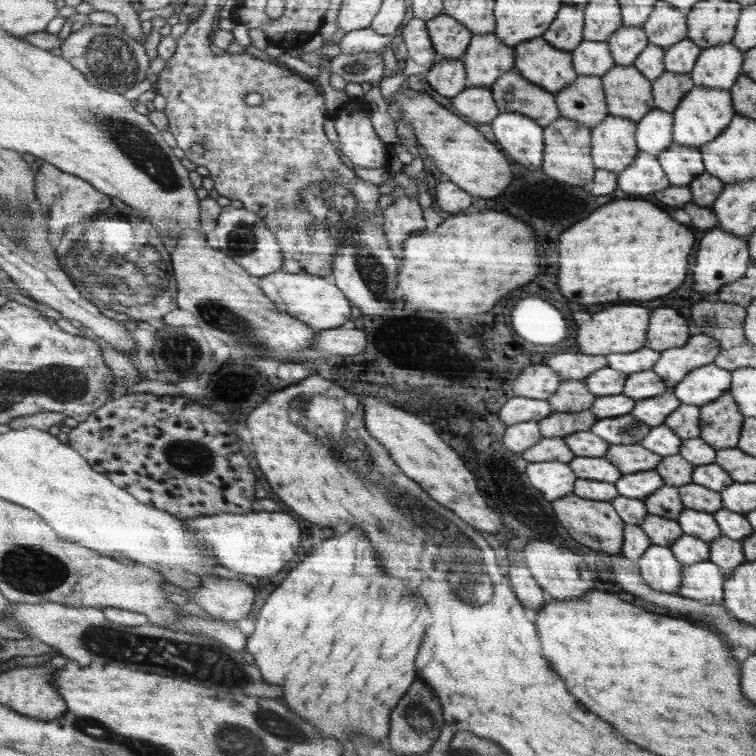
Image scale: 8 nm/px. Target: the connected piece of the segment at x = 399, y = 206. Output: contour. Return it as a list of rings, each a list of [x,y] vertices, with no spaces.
[[[399,191],[390,194],[394,196],[394,201],[383,210],[382,228],[390,250],[398,258],[402,254],[402,244],[412,232],[424,230],[424,216],[422,208],[416,202],[417,198],[408,198],[408,195],[400,195]]]

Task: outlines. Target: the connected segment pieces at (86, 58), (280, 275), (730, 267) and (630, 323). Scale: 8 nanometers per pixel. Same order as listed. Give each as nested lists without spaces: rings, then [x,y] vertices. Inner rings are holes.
[[[120,22],[115,27],[100,23],[84,26],[66,39],[61,50],[62,56],[79,68],[92,84],[122,94],[142,84],[151,70],[150,56],[144,44],[130,36]]]
[[[280,270],[268,276],[259,277],[256,281],[268,298],[272,302],[276,302],[280,310],[290,314],[292,318],[308,324],[316,332],[342,326],[344,322],[350,320],[348,297],[344,296],[342,290],[338,286],[334,286],[334,283],[328,284],[326,278],[322,278],[322,276],[290,274]]]
[[[714,227],[701,235],[701,246],[696,252],[696,264],[692,270],[692,290],[704,294],[706,299],[715,298],[724,284],[740,280],[748,268],[748,247],[742,236],[724,232]]]
[[[636,304],[612,306],[606,310],[596,312],[590,322],[584,322],[578,330],[576,344],[584,354],[612,354],[612,352],[634,352],[644,346],[646,328],[648,328],[650,310]]]

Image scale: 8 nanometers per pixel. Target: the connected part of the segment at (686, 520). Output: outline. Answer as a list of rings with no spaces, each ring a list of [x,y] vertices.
[[[684,509],[678,515],[678,521],[683,534],[699,537],[700,540],[712,542],[722,535],[713,513]]]

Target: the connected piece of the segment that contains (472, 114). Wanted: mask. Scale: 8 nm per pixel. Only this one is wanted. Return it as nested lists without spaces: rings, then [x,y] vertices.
[[[468,86],[460,92],[460,95],[454,96],[451,102],[461,116],[468,118],[468,121],[488,124],[500,116],[490,87]]]

